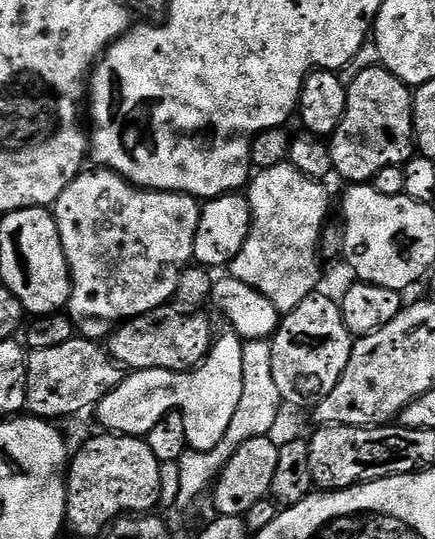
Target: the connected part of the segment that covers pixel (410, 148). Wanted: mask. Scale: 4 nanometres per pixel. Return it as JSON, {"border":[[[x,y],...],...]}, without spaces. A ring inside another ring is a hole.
{"border":[[[377,67],[370,71],[362,71],[354,83],[347,87],[346,111],[342,115],[342,123],[333,131],[328,141],[328,150],[332,160],[335,176],[341,177],[344,183],[368,183],[378,171],[385,167],[399,165],[403,167],[414,156],[416,134],[412,131],[412,98],[413,90],[398,75],[389,69]]]}

